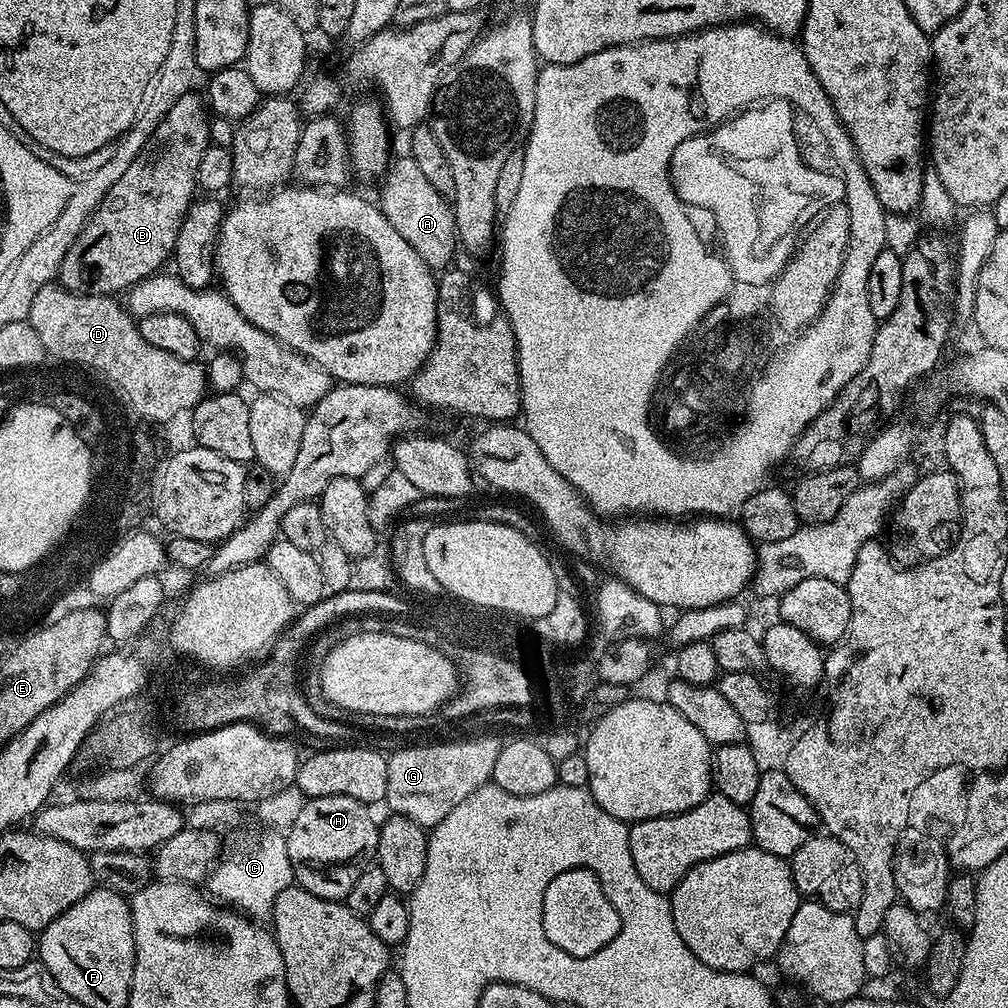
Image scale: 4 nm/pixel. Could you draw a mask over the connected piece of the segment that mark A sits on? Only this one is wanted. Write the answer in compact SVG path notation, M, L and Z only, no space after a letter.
M404 154L397 160L395 157L388 165L388 171L384 173L382 183L384 185L380 188L378 207L390 222L390 226L394 226L394 230L398 230L398 234L402 234L402 238L406 238L406 242L410 242L410 246L414 246L414 250L418 250L418 258L422 258L422 262L426 262L429 268L440 270L451 265L448 263L451 262L456 248L458 249L456 219L452 213L452 206L445 197L438 194L438 190L434 190L434 186L430 186L430 182L426 182L422 170L418 170L418 162L414 162L411 154Z

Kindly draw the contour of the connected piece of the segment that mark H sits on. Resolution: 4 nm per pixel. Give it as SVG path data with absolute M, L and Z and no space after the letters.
M314 796L302 806L292 828L286 832L292 874L299 887L305 888L318 898L347 901L354 882L358 882L358 874L362 874L369 868L370 861L376 854L380 829L378 820L375 820L368 812L371 812L369 805L349 796Z

